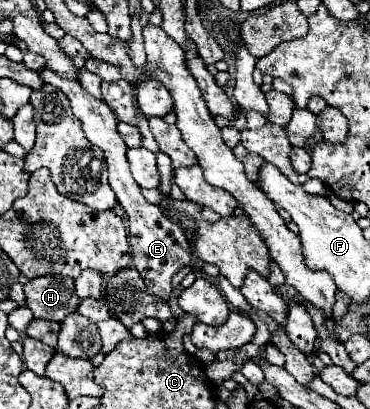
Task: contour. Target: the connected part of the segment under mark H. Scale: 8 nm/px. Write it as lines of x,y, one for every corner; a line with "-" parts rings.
37,277
23,285
23,291
25,305
33,311
33,315
49,321
63,321
81,301
75,293
71,277

